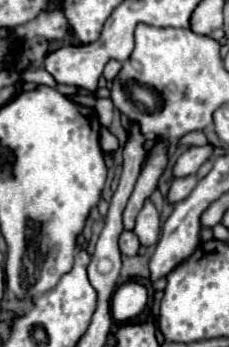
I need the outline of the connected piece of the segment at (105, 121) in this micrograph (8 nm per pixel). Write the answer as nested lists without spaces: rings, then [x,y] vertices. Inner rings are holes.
[[[97,99],[95,111],[97,111],[99,123],[103,127],[109,127],[111,125],[111,119],[113,119],[113,103],[111,103],[111,99]]]

